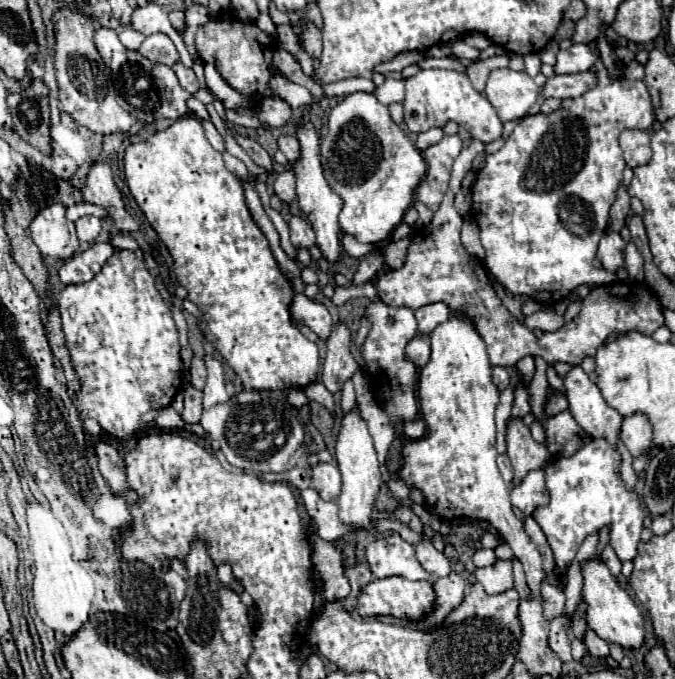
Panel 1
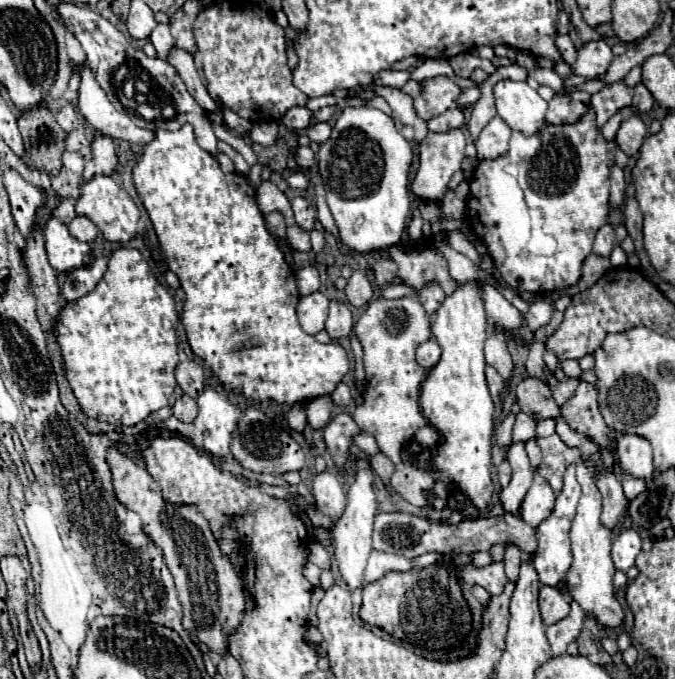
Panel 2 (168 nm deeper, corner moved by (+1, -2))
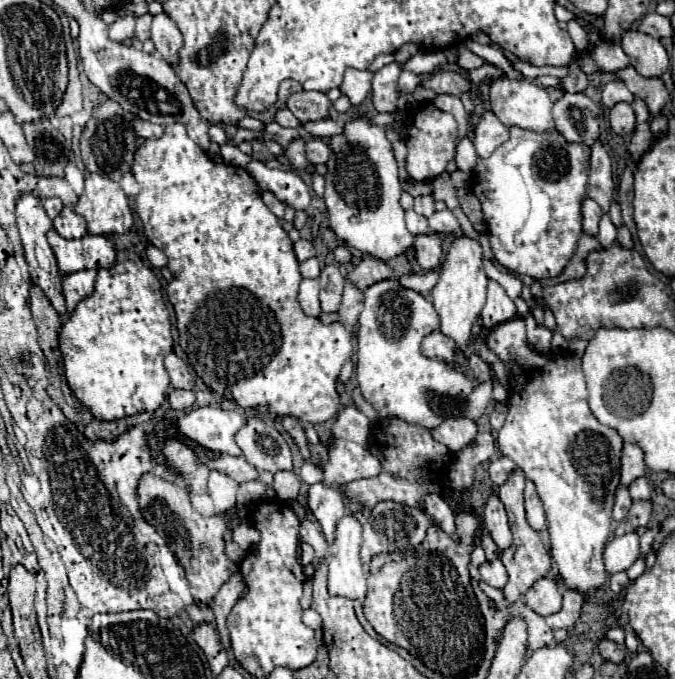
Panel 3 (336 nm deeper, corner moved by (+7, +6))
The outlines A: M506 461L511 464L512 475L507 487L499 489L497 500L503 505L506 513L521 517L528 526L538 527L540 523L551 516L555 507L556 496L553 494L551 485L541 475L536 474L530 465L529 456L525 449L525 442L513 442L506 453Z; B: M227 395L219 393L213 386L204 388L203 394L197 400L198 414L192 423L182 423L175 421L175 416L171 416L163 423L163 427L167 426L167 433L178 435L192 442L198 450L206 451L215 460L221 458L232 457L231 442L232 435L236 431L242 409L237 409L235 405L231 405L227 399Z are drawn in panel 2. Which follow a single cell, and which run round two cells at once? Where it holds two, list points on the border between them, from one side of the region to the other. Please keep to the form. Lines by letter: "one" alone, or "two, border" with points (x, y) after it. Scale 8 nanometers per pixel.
A: two, border (535, 473), (532, 483), (520, 504), (520, 516)
B: one

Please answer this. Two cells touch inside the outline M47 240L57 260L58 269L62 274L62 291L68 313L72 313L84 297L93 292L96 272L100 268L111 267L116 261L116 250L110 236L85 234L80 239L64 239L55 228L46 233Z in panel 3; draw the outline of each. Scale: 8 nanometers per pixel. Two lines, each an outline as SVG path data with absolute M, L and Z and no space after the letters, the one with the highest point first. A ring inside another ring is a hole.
M55 228L46 233L62 275L81 270L100 270L116 261L116 250L110 236L85 234L80 239L64 239Z
M81 270L62 275L62 291L68 313L72 313L81 299L93 292L97 278L96 272L96 270Z

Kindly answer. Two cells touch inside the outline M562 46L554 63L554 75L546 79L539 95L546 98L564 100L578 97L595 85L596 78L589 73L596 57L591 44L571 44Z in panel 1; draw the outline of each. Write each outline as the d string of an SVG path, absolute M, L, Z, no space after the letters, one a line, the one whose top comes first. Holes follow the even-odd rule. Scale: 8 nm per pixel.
M568 43L568 49L562 46L557 54L554 63L554 73L556 75L576 74L589 72L596 57L591 44L571 44Z
M589 72L554 75L550 79L547 78L545 85L539 88L539 95L557 100L574 98L586 93L595 82L596 78Z

